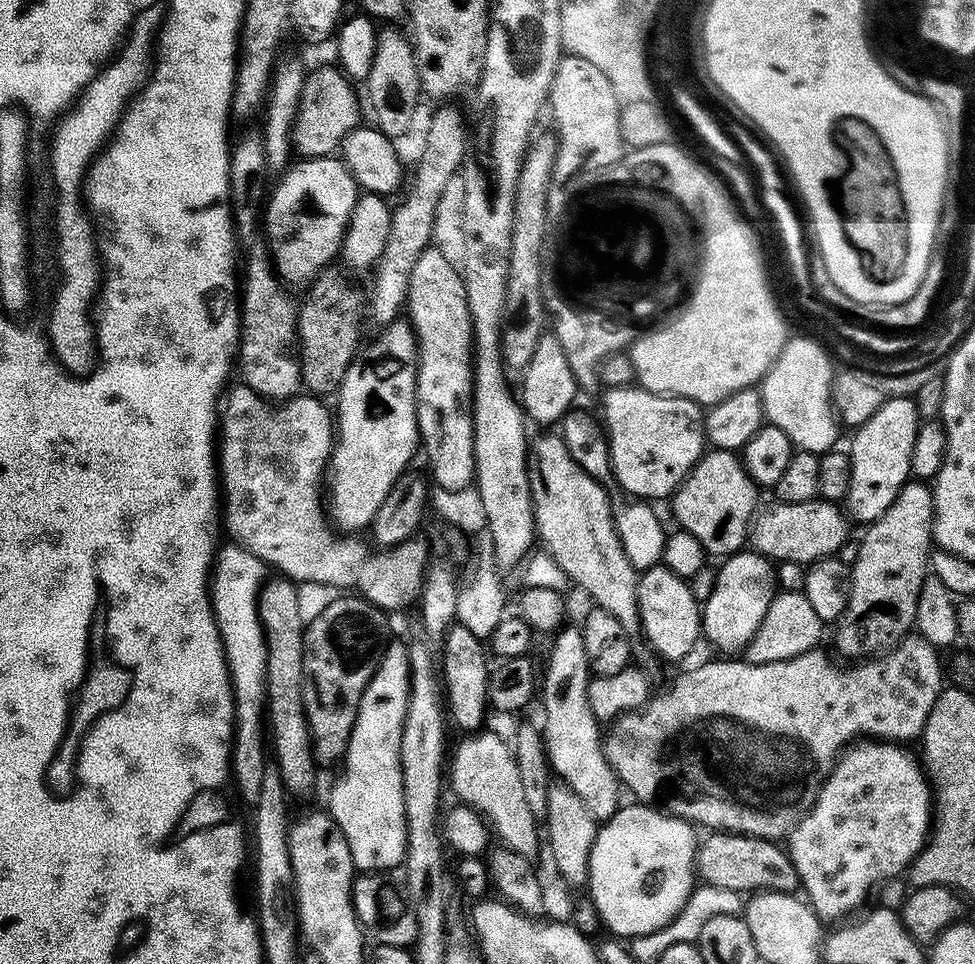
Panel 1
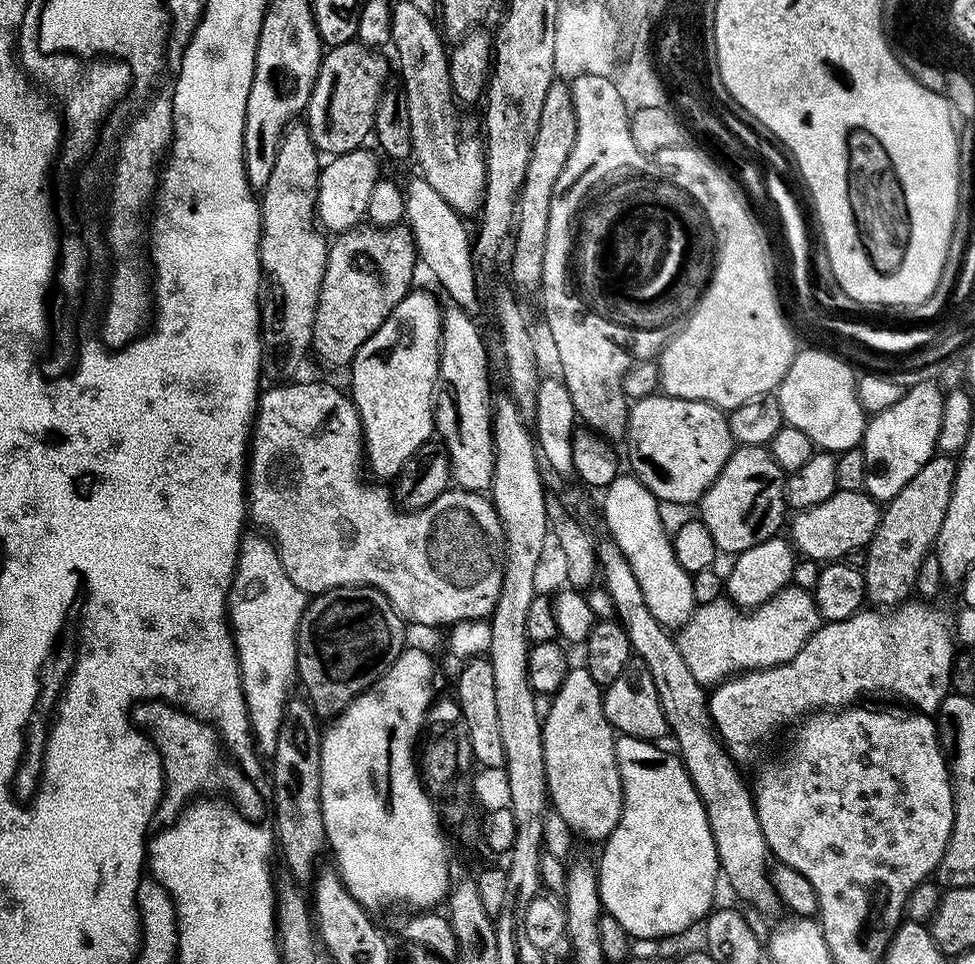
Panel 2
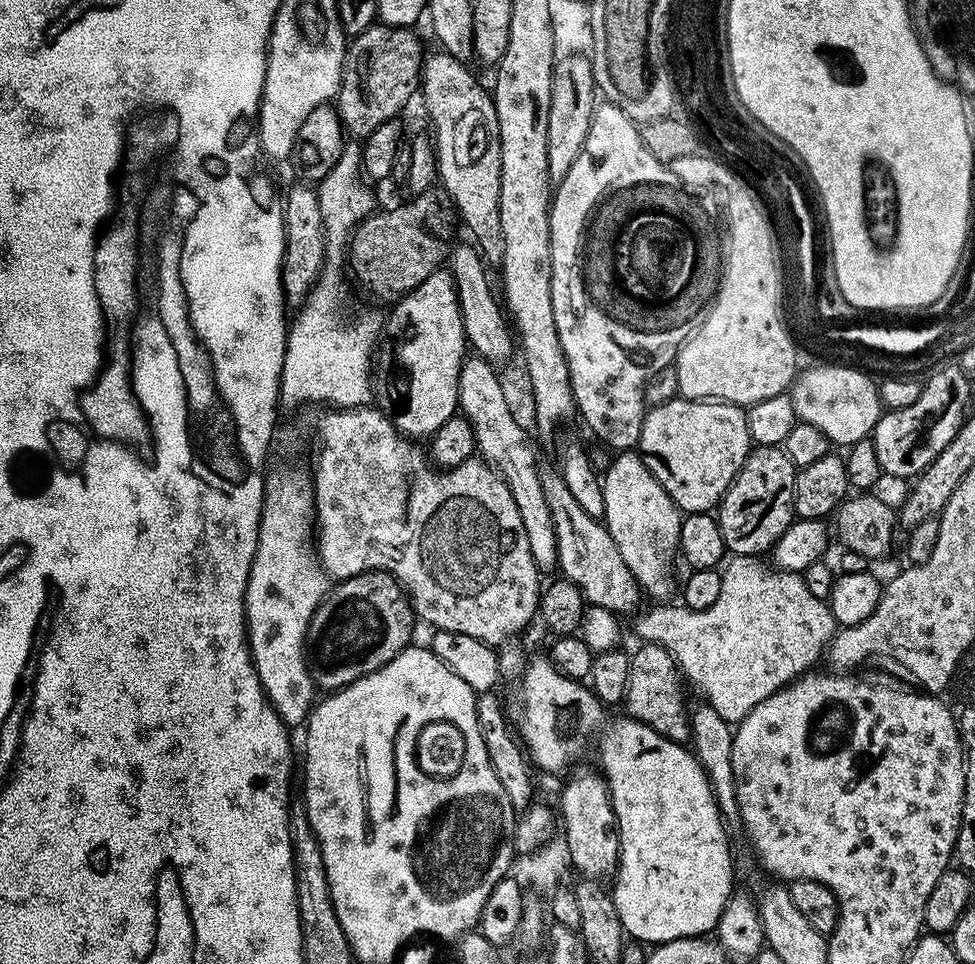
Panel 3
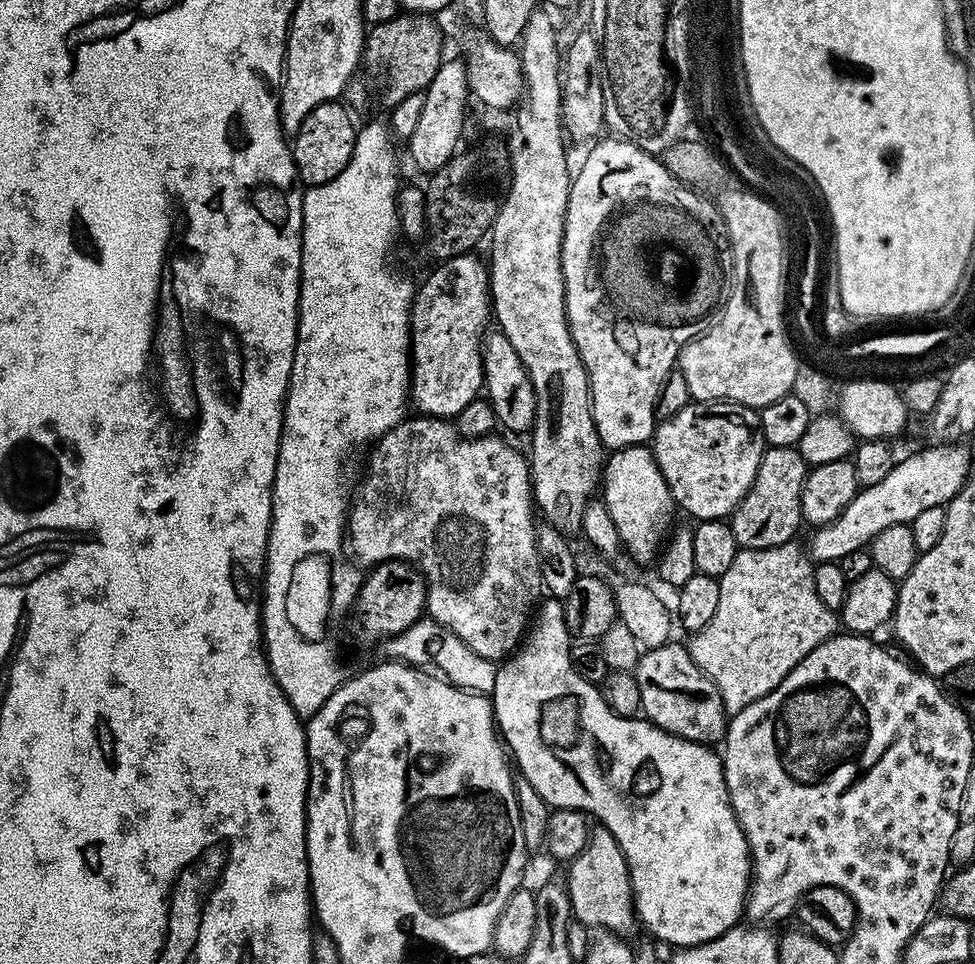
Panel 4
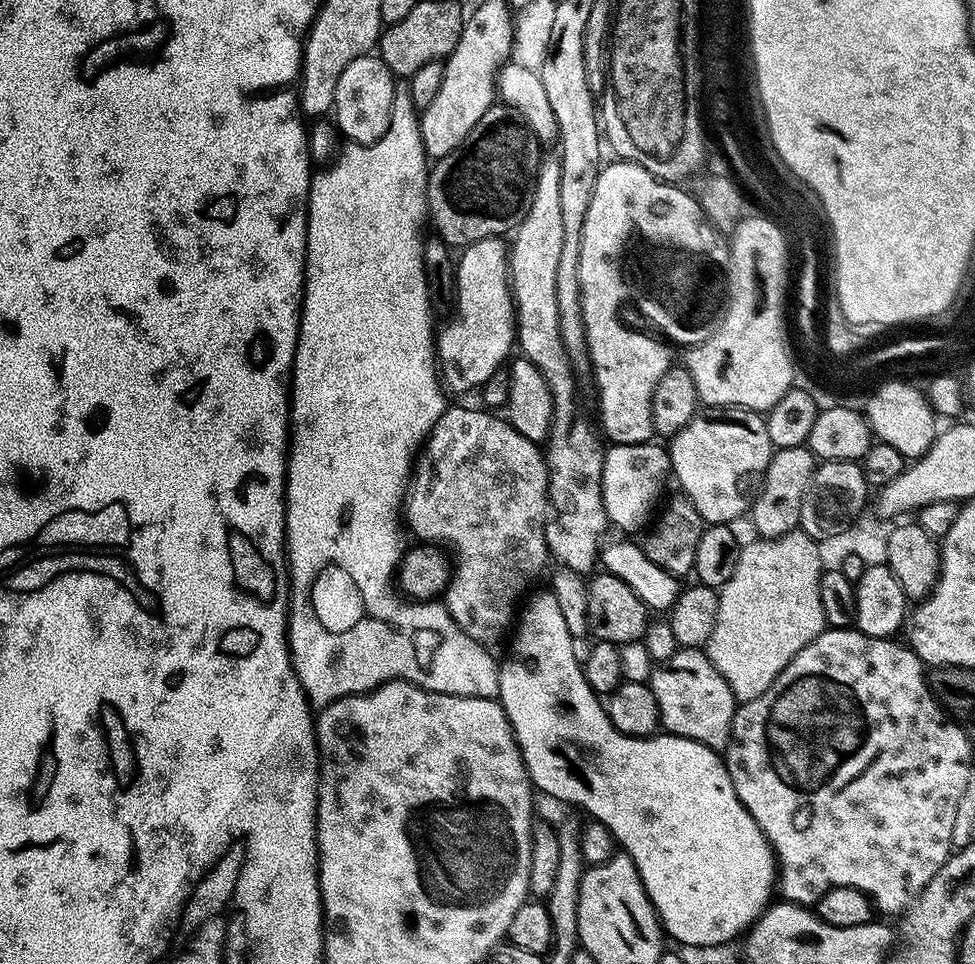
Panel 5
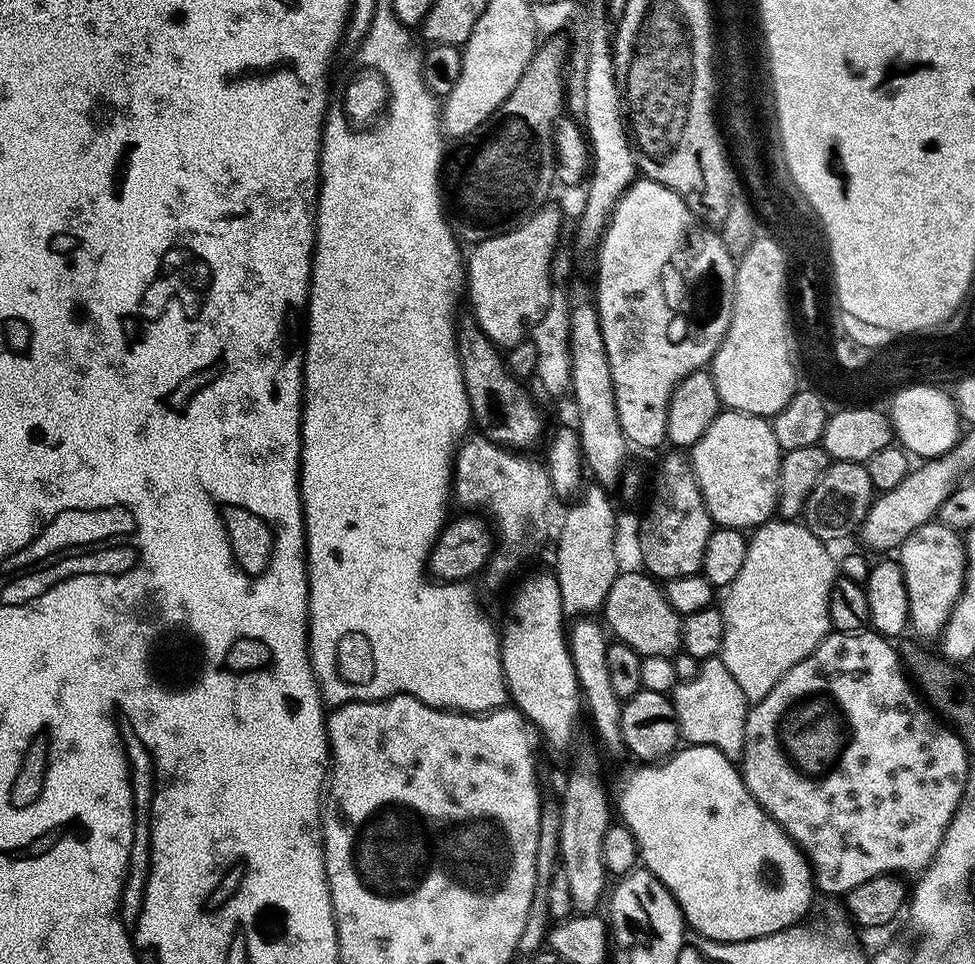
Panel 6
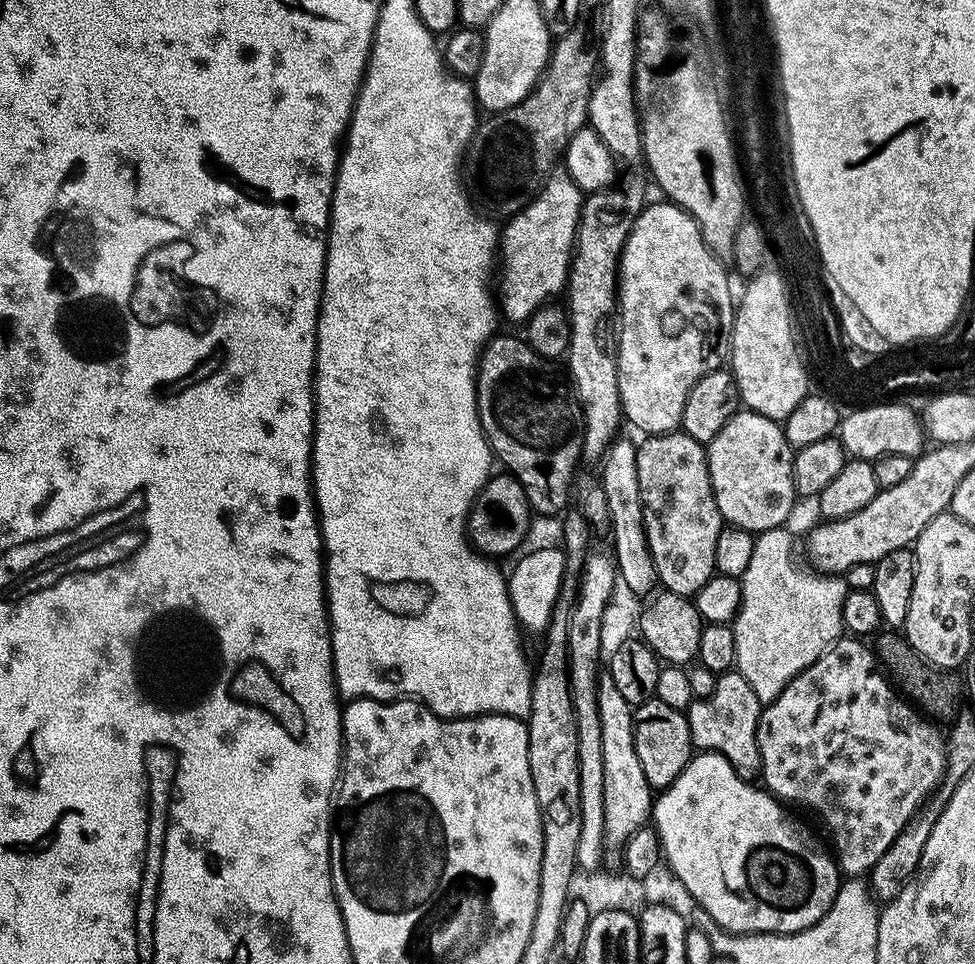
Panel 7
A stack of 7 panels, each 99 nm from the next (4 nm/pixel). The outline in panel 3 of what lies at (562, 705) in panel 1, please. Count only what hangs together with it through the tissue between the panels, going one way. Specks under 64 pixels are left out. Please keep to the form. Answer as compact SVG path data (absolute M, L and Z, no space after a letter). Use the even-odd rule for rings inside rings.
M595 771L572 776L560 792L558 820L564 829L562 835L569 843L571 867L580 871L581 877L601 878L617 867L620 859L620 834L616 830L616 815L608 786Z

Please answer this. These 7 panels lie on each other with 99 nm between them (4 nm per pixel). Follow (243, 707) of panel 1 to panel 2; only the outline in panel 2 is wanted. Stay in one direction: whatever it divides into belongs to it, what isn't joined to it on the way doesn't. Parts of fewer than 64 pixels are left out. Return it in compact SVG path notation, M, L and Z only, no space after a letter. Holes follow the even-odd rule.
M256 534L260 536L245 535L240 542L240 552L236 556L236 572L232 575L232 589L228 592L228 619L232 630L232 639L236 642L236 656L240 659L240 681L242 682L242 690L244 691L244 701L248 707L248 726L252 733L255 747L261 753L270 754L274 750L274 746L278 742L278 730L284 721L284 708L289 702L292 688L292 680L297 679L296 674L296 631L300 625L300 619L306 607L306 593L298 590L294 586L294 582L290 582L290 578L286 578L286 570L282 570L282 562L276 553L276 546L271 539L264 534Z

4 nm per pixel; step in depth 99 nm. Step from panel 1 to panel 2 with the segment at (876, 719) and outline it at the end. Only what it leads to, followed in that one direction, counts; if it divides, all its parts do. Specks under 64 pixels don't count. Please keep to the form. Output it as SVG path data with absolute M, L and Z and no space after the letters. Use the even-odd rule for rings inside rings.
M912 598L907 602L901 602L895 606L889 607L887 610L872 610L876 612L868 612L869 610L861 610L855 612L850 618L846 618L842 622L834 622L829 620L821 623L816 629L814 635L808 639L806 646L802 646L802 650L798 650L798 654L794 654L792 660L786 661L773 668L762 668L754 672L742 672L734 676L728 677L727 680L715 685L711 689L708 697L708 712L712 715L713 725L725 745L729 749L748 748L751 744L756 744L760 740L760 736L768 736L772 732L772 728L779 726L783 720L799 721L801 718L821 710L839 710L852 705L860 700L863 696L868 696L871 692L889 692L892 696L897 696L900 700L905 700L905 705L911 706L920 714L936 714L939 713L942 702L950 694L952 686L952 657L954 655L954 647L952 648L952 632L954 636L954 628L948 625L948 620L936 608L931 608L931 603L925 602L920 598Z

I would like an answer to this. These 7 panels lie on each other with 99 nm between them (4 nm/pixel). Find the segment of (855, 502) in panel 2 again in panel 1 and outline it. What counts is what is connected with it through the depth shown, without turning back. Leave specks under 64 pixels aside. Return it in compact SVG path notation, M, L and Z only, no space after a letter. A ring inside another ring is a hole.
M817 498L793 504L772 502L769 508L761 507L757 511L750 525L750 548L751 551L759 552L761 556L766 556L773 562L785 560L807 566L815 560L825 560L826 557L839 553L839 548L848 540L848 524L850 525L850 520L845 509L831 500Z

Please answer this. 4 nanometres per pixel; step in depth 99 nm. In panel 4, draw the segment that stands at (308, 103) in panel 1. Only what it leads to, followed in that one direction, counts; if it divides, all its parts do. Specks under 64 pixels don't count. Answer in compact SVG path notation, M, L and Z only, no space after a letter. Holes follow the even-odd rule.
M398 14L390 22L371 25L364 42L362 68L363 71L368 71L368 76L376 87L376 96L385 104L385 109L393 109L404 98L409 98L410 94L424 92L434 74L438 74L446 53L444 53L444 36L440 33L439 26L432 20L435 19L428 14Z

